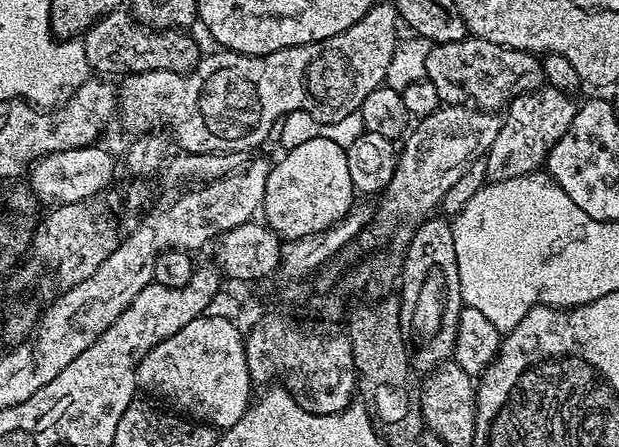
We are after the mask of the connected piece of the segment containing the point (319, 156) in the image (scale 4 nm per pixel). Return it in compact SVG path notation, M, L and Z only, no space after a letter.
M316 137L301 143L285 153L282 161L275 163L268 174L268 186L264 186L264 202L260 209L265 223L283 241L303 240L317 232L328 230L340 218L349 214L350 208L356 203L356 193L352 186L352 174L348 174L346 149L332 138Z

